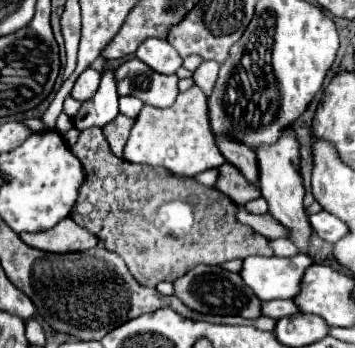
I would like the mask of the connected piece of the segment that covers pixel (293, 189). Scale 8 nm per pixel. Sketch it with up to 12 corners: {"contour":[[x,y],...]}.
{"contour":[[288,129],[258,149],[260,193],[308,255],[298,143]]}

